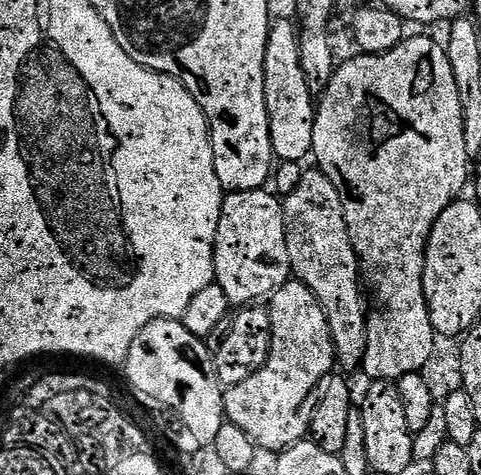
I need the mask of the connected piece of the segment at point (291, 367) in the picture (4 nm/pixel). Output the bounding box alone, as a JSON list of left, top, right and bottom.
[224,278,336,454]

